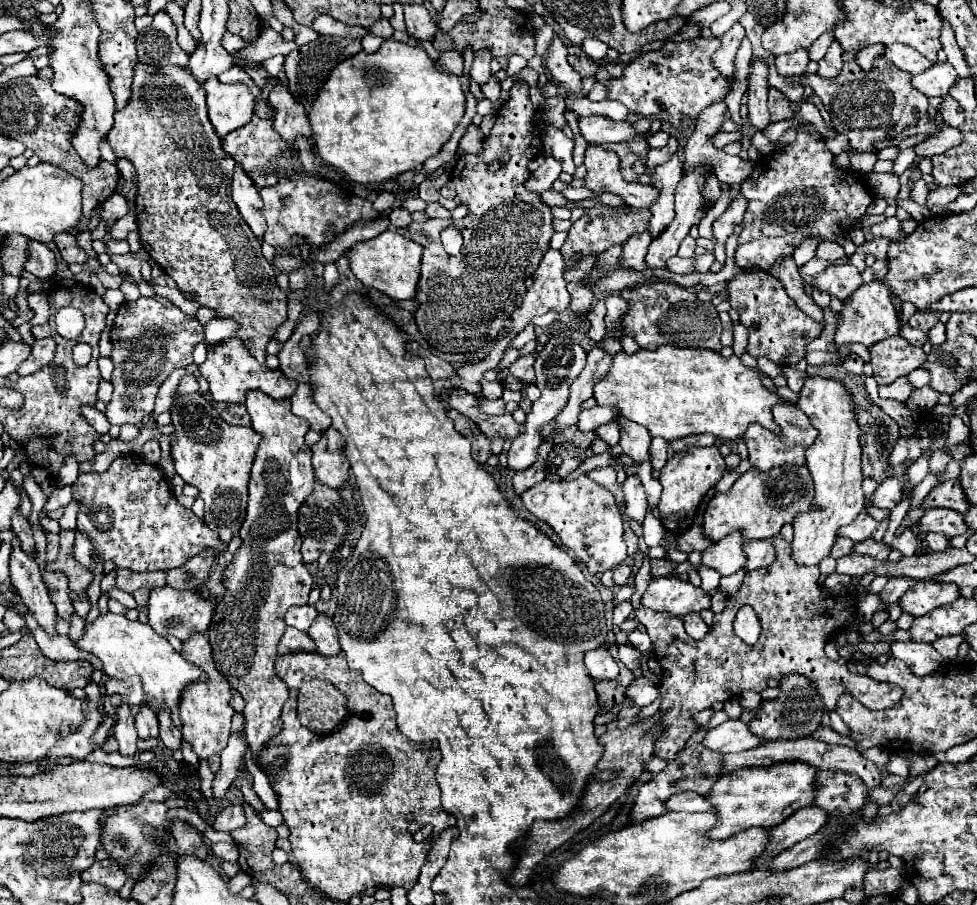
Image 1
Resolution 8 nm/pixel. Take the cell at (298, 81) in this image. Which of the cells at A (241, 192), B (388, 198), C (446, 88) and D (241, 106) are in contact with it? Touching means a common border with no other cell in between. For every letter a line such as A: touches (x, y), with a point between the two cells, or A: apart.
A: apart
B: apart
C: touches (329, 74)
D: apart

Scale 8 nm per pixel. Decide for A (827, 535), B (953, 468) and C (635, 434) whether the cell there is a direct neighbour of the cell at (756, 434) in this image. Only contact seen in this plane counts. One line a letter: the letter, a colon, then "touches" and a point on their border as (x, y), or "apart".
A: touches (813, 427)
B: apart
C: apart

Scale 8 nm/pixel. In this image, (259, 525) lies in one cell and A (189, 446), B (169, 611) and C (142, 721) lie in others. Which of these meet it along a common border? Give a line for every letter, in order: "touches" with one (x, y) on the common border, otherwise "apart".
A: touches (249, 477)
B: touches (211, 616)
C: apart

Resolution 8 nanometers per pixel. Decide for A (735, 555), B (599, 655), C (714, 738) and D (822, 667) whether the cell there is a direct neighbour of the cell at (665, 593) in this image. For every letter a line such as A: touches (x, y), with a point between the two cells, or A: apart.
A: apart
B: apart
C: apart
D: touches (660, 611)

